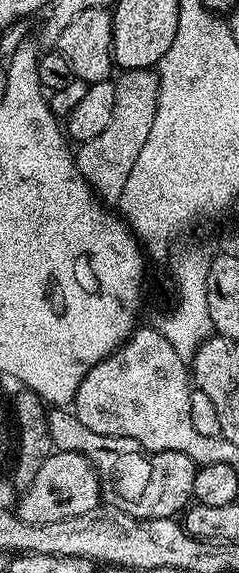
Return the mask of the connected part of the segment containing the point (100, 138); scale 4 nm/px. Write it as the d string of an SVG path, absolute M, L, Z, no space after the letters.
M127 69L115 81L115 111L107 128L95 135L95 139L80 142L75 149L77 169L80 171L94 192L104 202L120 202L123 186L127 184L127 175L151 135L151 123L155 123L155 111L159 99L160 76L153 69Z

